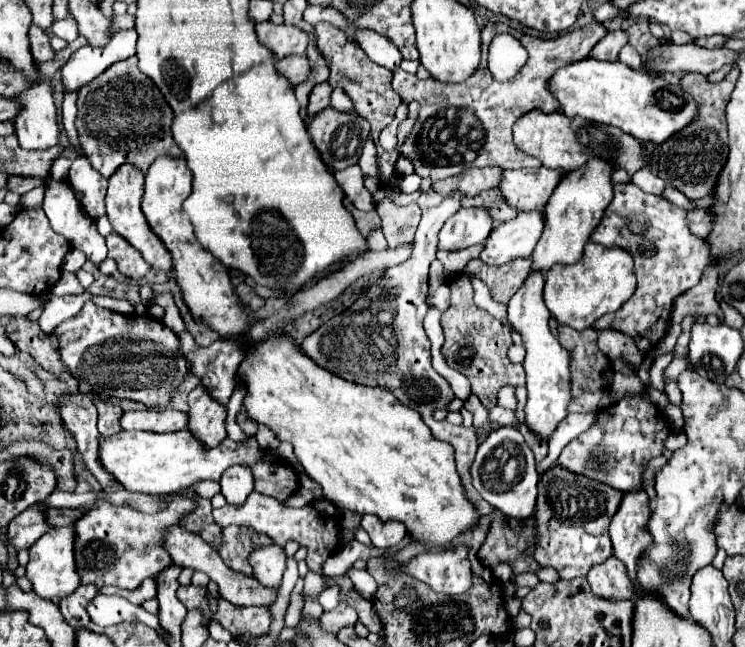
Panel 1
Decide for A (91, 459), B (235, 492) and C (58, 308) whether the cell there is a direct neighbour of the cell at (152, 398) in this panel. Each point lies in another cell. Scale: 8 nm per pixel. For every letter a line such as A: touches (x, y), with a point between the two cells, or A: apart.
A: touches (84, 393)
B: apart
C: touches (71, 316)

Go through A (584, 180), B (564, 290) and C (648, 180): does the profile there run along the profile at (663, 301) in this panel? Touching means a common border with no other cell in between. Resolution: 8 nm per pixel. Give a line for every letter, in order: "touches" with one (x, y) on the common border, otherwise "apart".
A: touches (604, 212)
B: touches (633, 271)
C: touches (644, 190)

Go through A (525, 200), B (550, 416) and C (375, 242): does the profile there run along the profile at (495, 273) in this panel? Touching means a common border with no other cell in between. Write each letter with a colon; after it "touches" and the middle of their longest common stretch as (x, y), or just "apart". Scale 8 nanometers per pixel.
A: apart
B: touches (520, 287)
C: apart

